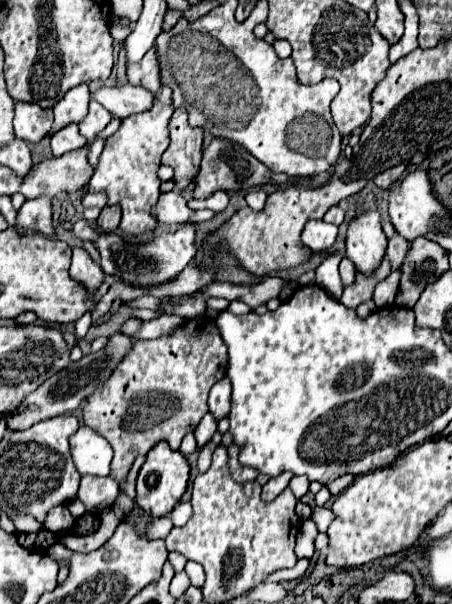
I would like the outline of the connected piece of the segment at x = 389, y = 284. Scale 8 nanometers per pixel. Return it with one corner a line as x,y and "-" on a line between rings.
393,270
385,280
381,280
381,282
375,286
373,302
375,302
377,308
385,308
385,306
393,304
395,294
397,294
397,286
399,286
399,276
401,276
401,272
399,272
399,270

